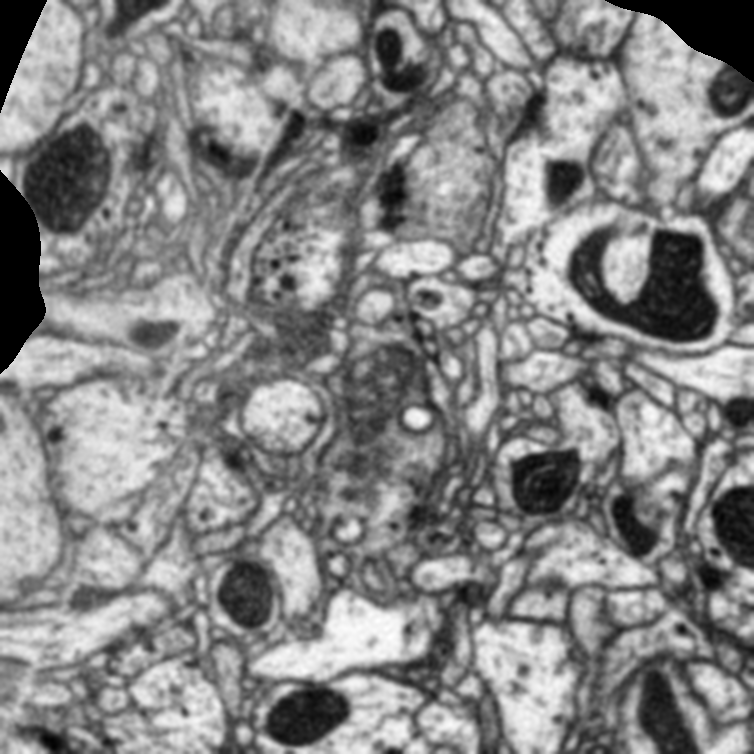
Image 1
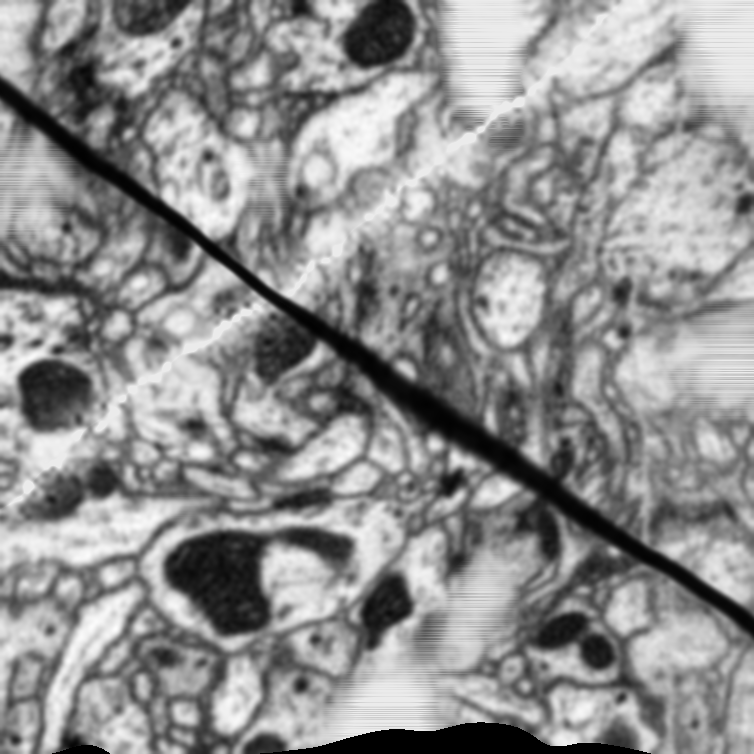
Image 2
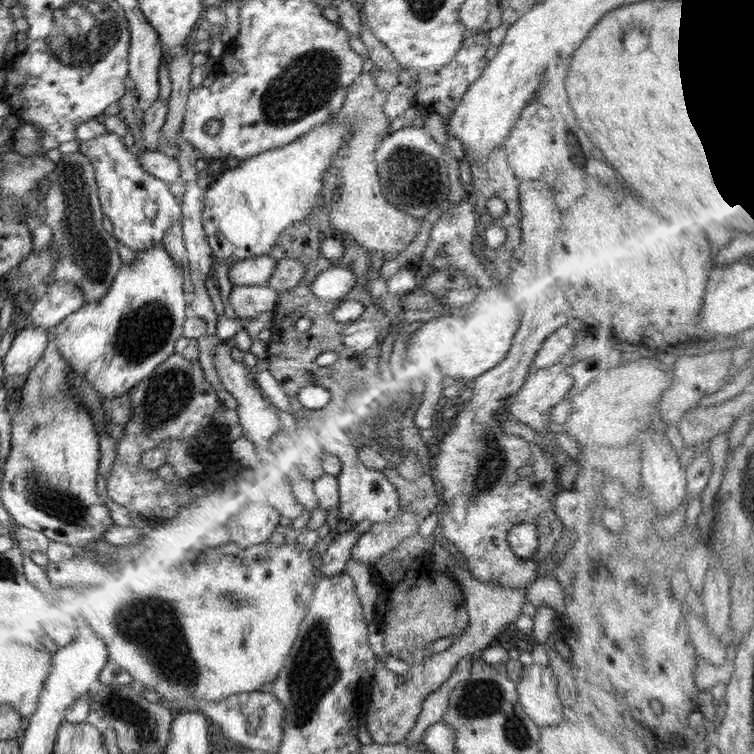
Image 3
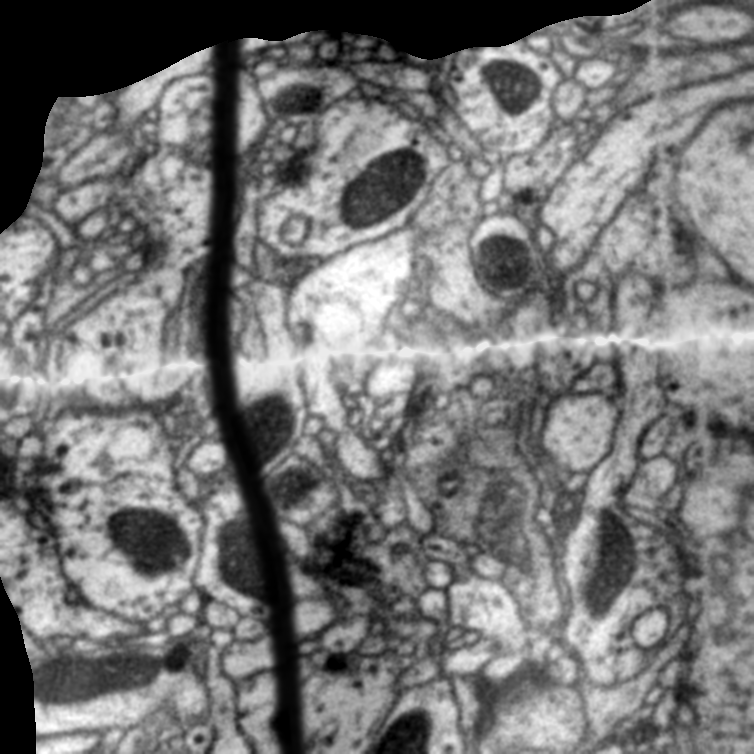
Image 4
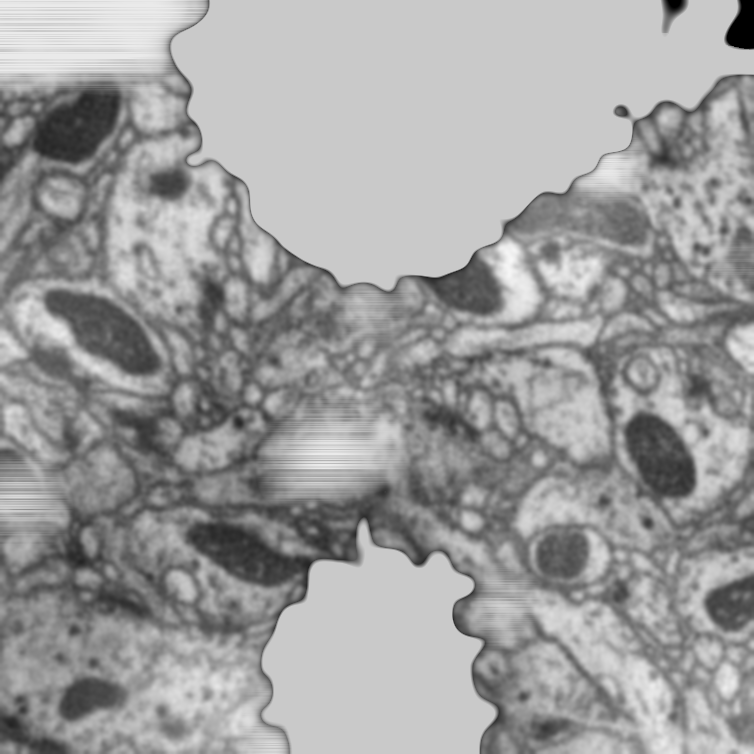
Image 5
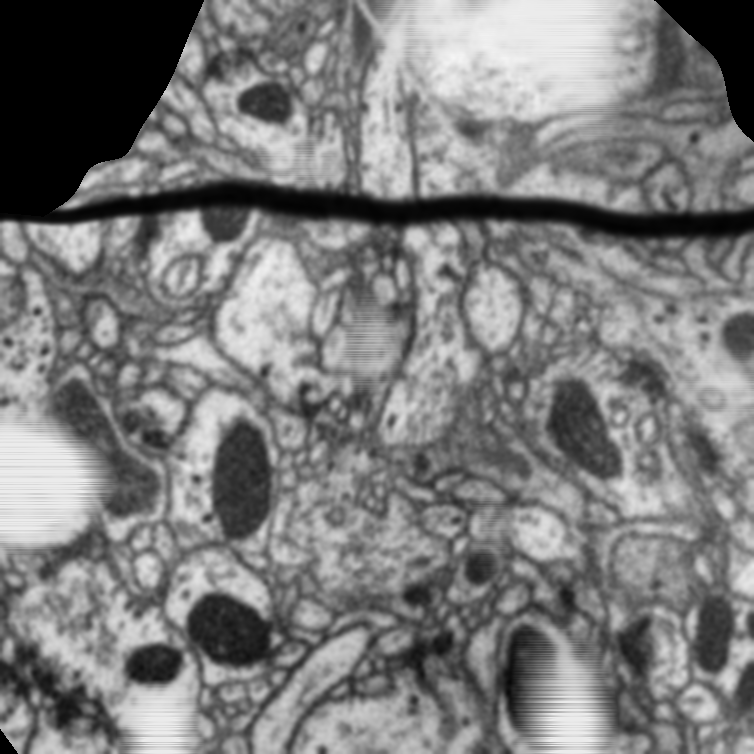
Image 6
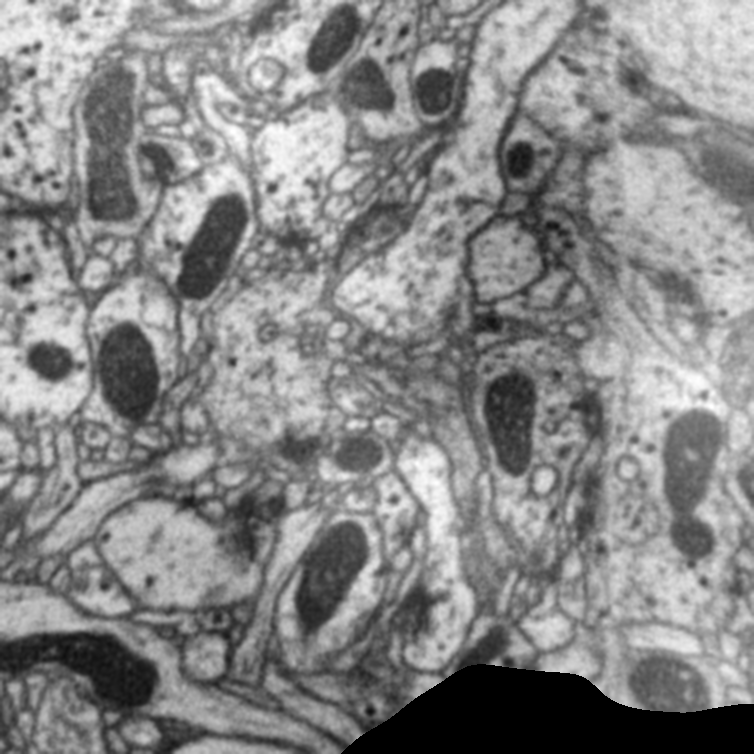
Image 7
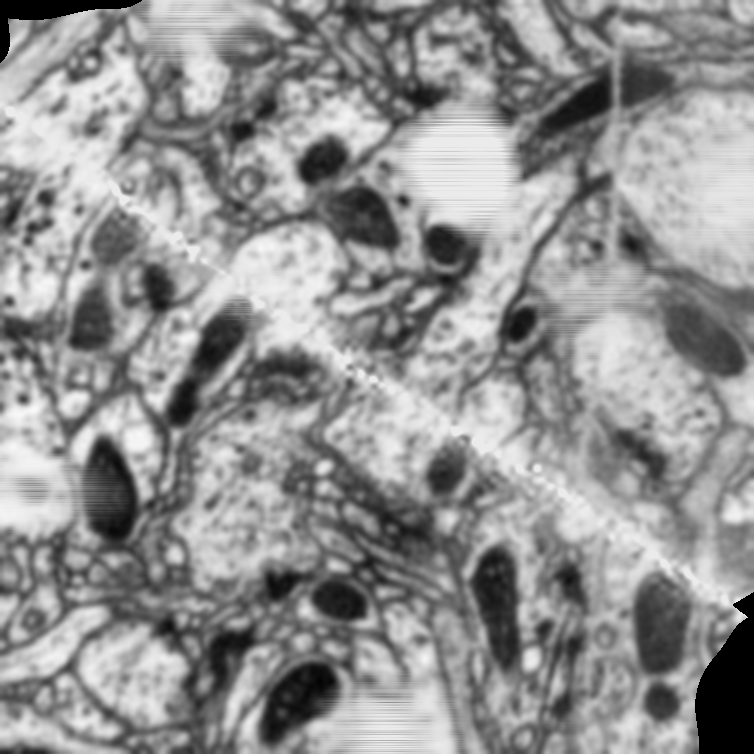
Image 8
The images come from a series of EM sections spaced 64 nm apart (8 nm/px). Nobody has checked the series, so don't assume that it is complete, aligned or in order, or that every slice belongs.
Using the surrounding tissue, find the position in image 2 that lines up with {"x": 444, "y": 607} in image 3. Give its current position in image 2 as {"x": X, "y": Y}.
{"x": 533, "y": 558}

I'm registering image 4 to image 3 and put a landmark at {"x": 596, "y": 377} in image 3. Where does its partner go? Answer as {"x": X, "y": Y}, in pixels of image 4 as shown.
{"x": 700, "y": 465}

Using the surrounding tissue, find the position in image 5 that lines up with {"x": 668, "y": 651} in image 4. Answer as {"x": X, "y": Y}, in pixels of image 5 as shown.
{"x": 152, "y": 597}

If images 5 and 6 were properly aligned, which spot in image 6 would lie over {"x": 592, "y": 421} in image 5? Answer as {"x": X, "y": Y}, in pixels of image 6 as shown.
{"x": 259, "y": 259}

